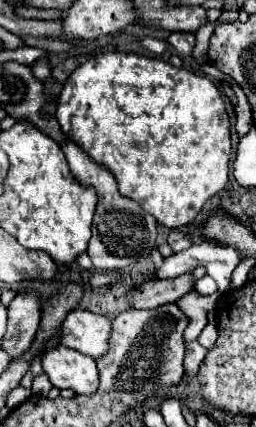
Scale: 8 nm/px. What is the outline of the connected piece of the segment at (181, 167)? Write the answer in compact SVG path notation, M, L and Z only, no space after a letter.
M119 51L93 55L63 83L55 117L67 139L115 175L123 197L137 201L157 223L169 229L191 223L205 201L227 185L231 159L229 115L217 85L206 76L173 67L158 57Z

